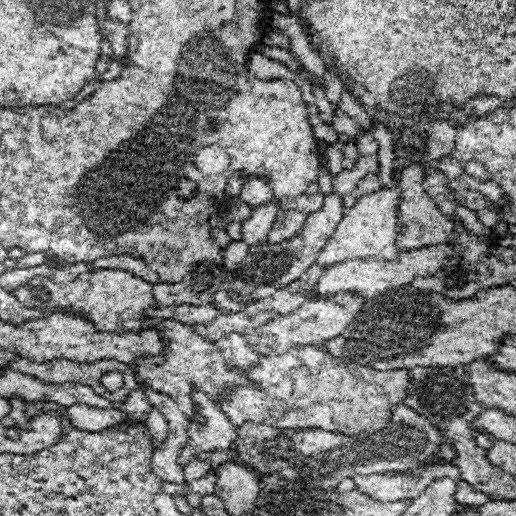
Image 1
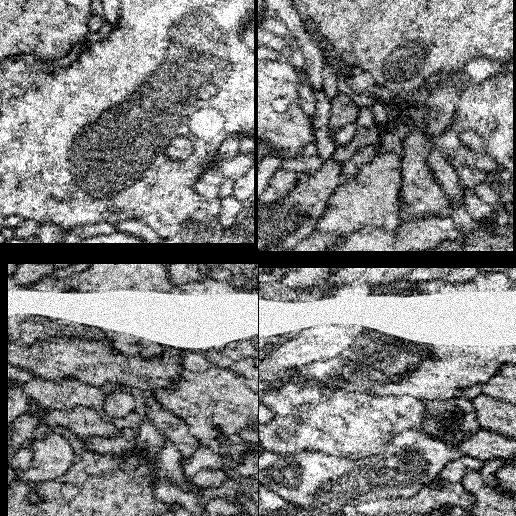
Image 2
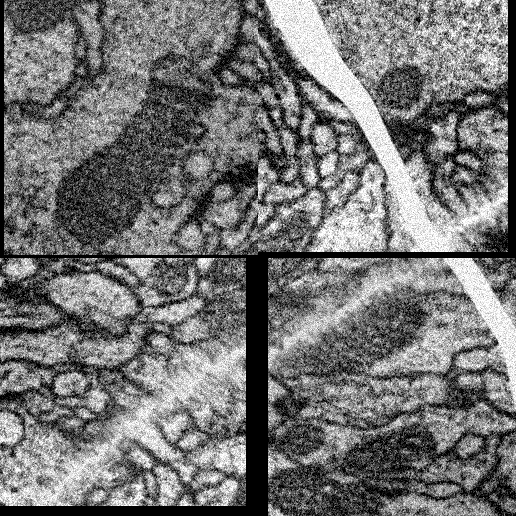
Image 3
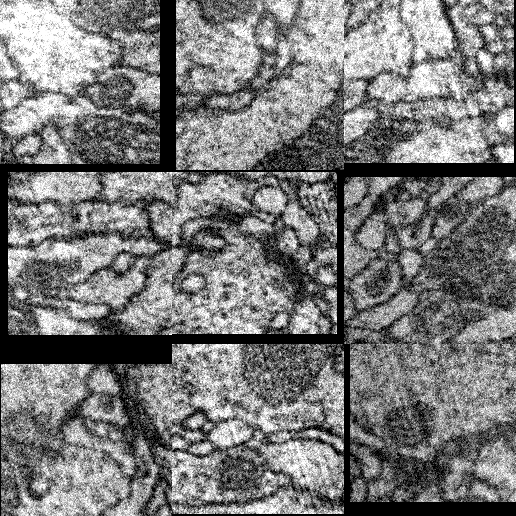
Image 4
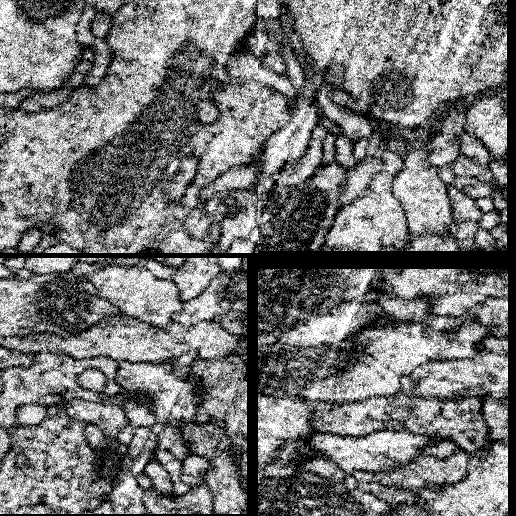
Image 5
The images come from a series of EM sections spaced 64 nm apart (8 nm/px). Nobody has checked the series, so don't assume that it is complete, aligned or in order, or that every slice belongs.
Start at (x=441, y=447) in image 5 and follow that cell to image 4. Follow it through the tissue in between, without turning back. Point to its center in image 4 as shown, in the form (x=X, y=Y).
(x=122, y=264)

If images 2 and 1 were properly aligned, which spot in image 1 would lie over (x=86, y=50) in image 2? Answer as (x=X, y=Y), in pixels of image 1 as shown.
(x=91, y=91)

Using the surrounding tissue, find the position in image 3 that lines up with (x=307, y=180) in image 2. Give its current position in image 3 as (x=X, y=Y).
(x=288, y=216)

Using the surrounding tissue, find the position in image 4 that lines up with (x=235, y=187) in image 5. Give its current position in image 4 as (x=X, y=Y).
(x=408, y=196)

